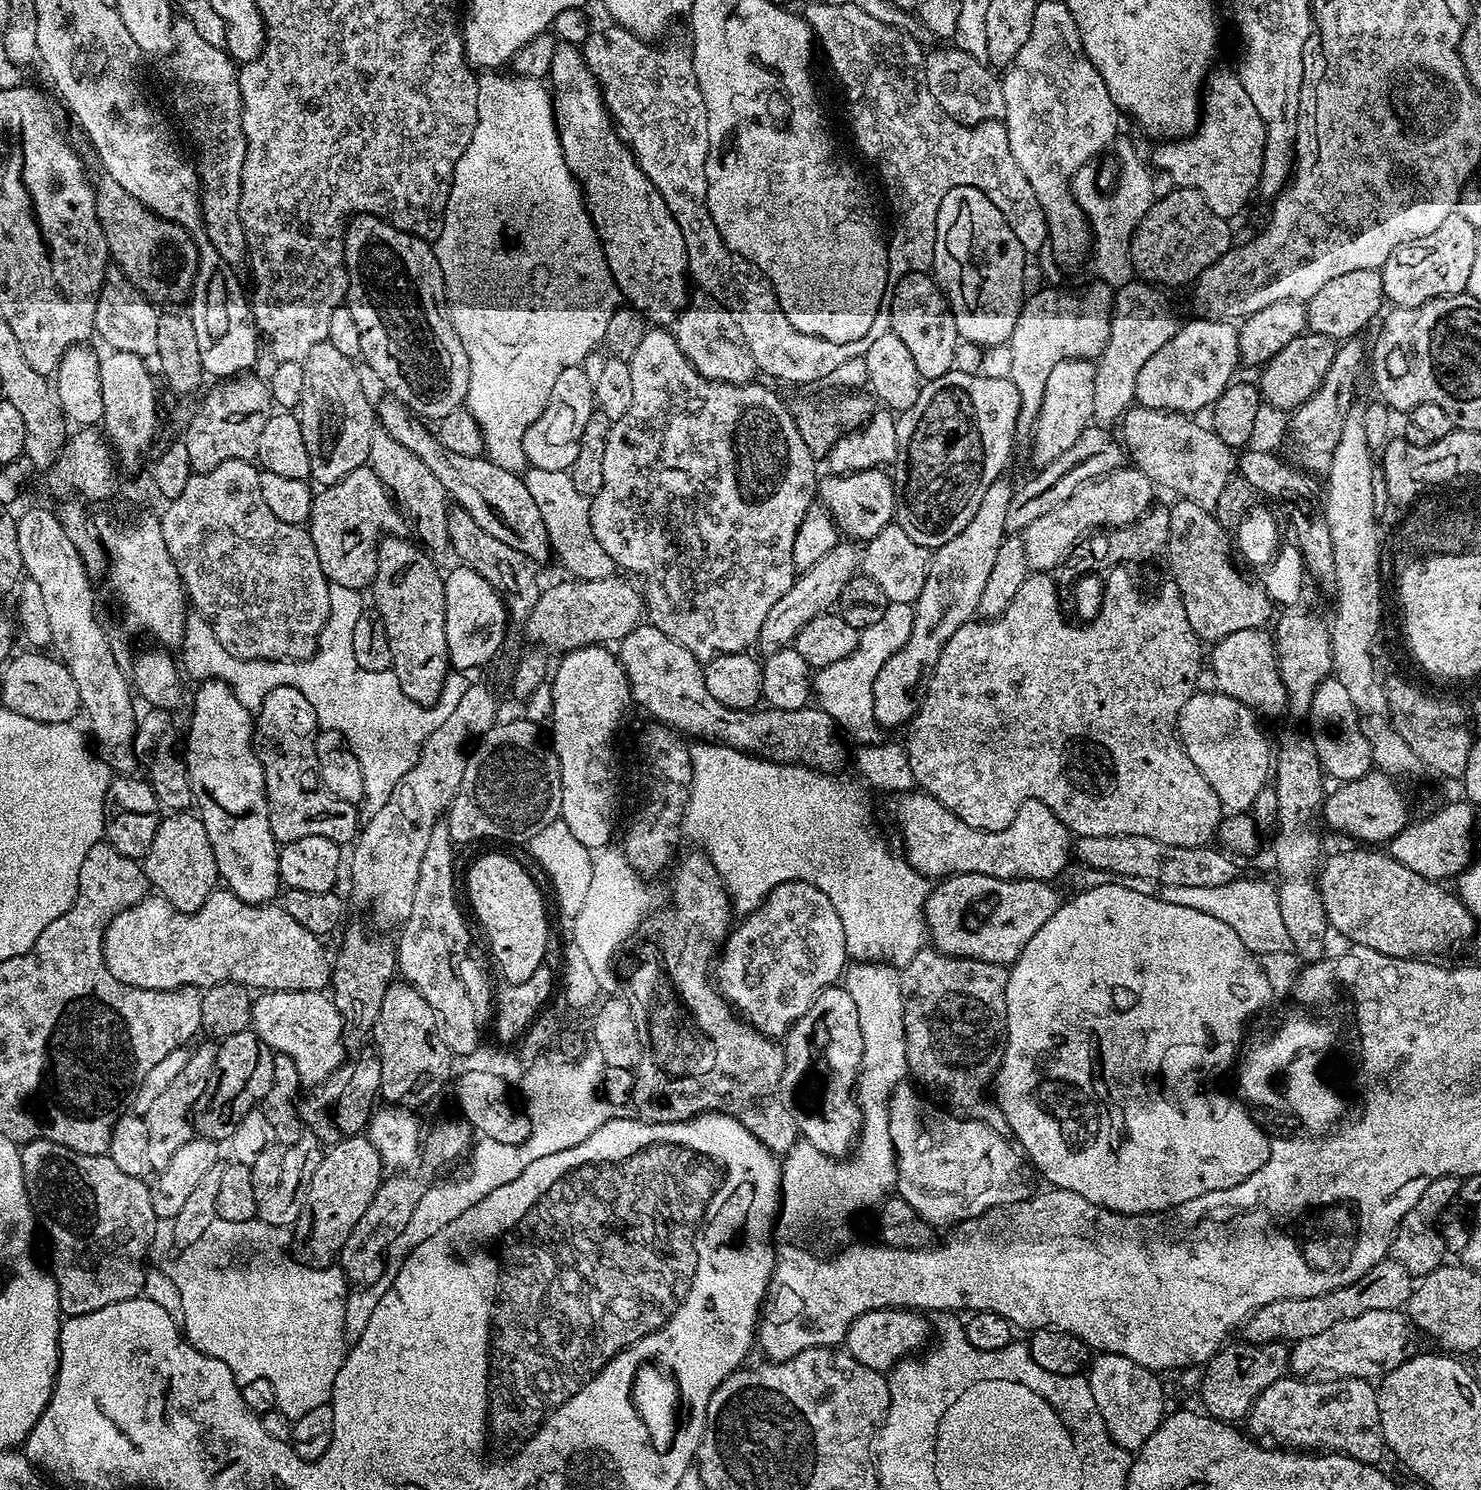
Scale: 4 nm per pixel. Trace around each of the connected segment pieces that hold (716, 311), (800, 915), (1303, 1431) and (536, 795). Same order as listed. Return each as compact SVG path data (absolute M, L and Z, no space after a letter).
M711 298L696 300L676 320L674 335L682 354L702 374L702 378L727 384L751 384L757 379L758 369L738 322L726 309Z
M791 880L782 886L774 886L768 897L741 920L744 921L741 924L739 921L729 931L728 939L715 961L715 983L721 997L732 1005L750 1027L769 1038L783 1037L792 1024L798 1022L802 1014L806 1014L821 990L833 987L846 971L850 957L846 950L842 918L838 918L834 902L830 902L822 890L801 880Z
M1286 1374L1258 1394L1247 1414L1247 1424L1253 1437L1269 1436L1273 1445L1285 1450L1343 1452L1345 1456L1358 1458L1358 1462L1375 1465L1386 1456L1376 1388L1369 1381L1353 1376L1301 1378Z
M517 718L496 723L483 738L476 749L468 756L466 774L452 799L446 813L446 823L450 838L457 844L468 844L471 840L513 840L523 845L534 838L550 822L561 819L562 778L558 758L551 743L542 733L541 725L531 724L529 720Z

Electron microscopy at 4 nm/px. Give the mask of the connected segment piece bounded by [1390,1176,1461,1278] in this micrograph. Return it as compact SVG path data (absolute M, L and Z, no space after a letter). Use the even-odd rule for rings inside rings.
M1443 1176L1432 1180L1426 1190L1422 1190L1422 1198L1414 1202L1410 1214L1400 1223L1400 1229L1392 1237L1390 1249L1391 1259L1398 1261L1413 1278L1429 1276L1435 1268L1440 1267L1446 1260L1444 1247L1444 1233L1442 1231L1442 1217L1448 1208L1448 1203L1454 1201L1460 1194L1461 1177Z

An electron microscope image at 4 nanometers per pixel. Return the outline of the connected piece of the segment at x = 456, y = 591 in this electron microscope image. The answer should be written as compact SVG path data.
M456 566L452 573L444 576L446 590L446 646L448 647L448 662L453 669L469 670L480 668L500 648L504 640L504 627L509 627L508 611L504 608L504 600L496 593L494 586L482 578L474 570L463 566Z

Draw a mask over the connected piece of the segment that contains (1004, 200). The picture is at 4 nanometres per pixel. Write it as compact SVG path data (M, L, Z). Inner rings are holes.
M846 2L842 6L814 6L809 3L806 10L803 9L802 15L812 27L812 35L815 43L824 51L824 56L828 59L828 64L832 67L834 75L840 79L840 84L844 87L844 96L848 99L848 116L852 119L852 136L856 139L856 148L868 160L876 163L876 168L880 171L880 180L884 183L883 191L886 193L886 200L892 203L892 212L896 215L896 225L891 225L890 239L888 240L888 275L892 278L901 276L909 276L912 272L928 272L934 262L934 246L936 245L936 223L938 222L938 206L942 206L942 198L951 190L958 186L974 186L978 190L982 190L982 194L986 194L986 198L990 198L990 202L994 202L994 206L998 206L998 210L1002 210L1002 214L1006 218L1006 222L1010 226L1010 230L1014 230L1014 238L1018 238L1018 242L1023 246L1025 253L1032 254L1039 248L1043 249L1048 243L1048 223L1046 222L1046 214L1042 210L1042 206L1038 202L1038 198L1034 194L1034 186L1030 186L1030 182L1026 182L1026 174L1022 174L1022 166L1018 166L1018 162L1014 162L1014 154L1010 154L1010 138L1008 130L999 120L987 120L981 124L967 125L959 124L957 120L950 114L946 114L942 110L942 106L938 106L938 102L934 102L934 94L930 94L930 90L926 86L926 78L924 77L924 66L922 63L922 52L916 49L916 44L912 41L913 37L907 32L900 32L896 28L886 26L882 22L878 22L878 18L870 18L870 14L866 14L862 10L858 10L858 6L854 6L850 2Z

